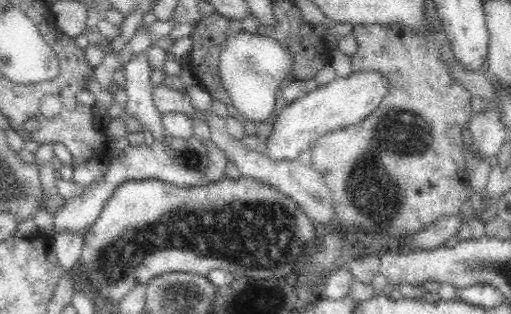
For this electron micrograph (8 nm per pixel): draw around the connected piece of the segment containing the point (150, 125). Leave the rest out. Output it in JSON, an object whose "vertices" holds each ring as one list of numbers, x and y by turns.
{"vertices":[[146,53,132,56,122,71,128,95,127,107,122,112,124,119,136,116,141,122,142,130,150,131,154,139,163,139,166,132,160,113,153,104,154,86,150,81,151,66]]}

